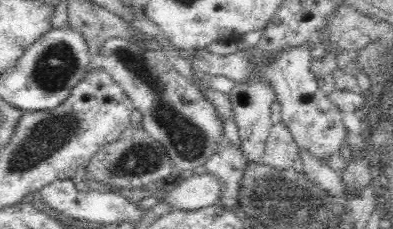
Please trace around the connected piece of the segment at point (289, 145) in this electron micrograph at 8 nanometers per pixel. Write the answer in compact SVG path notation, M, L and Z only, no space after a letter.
M277 118L270 128L264 155L261 164L270 165L281 171L292 169L292 162L299 158L298 144L283 122Z

